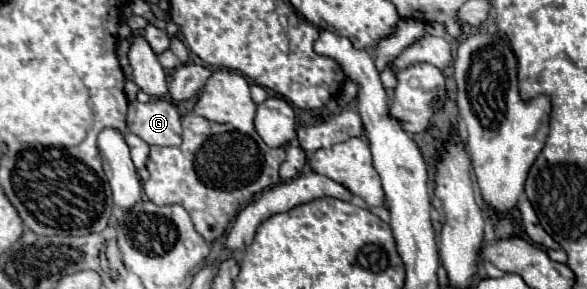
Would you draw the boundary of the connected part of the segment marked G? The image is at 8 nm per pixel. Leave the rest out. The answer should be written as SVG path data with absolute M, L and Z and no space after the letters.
M150 99L148 103L132 101L128 105L128 131L148 145L180 145L182 127L178 105L170 99Z

